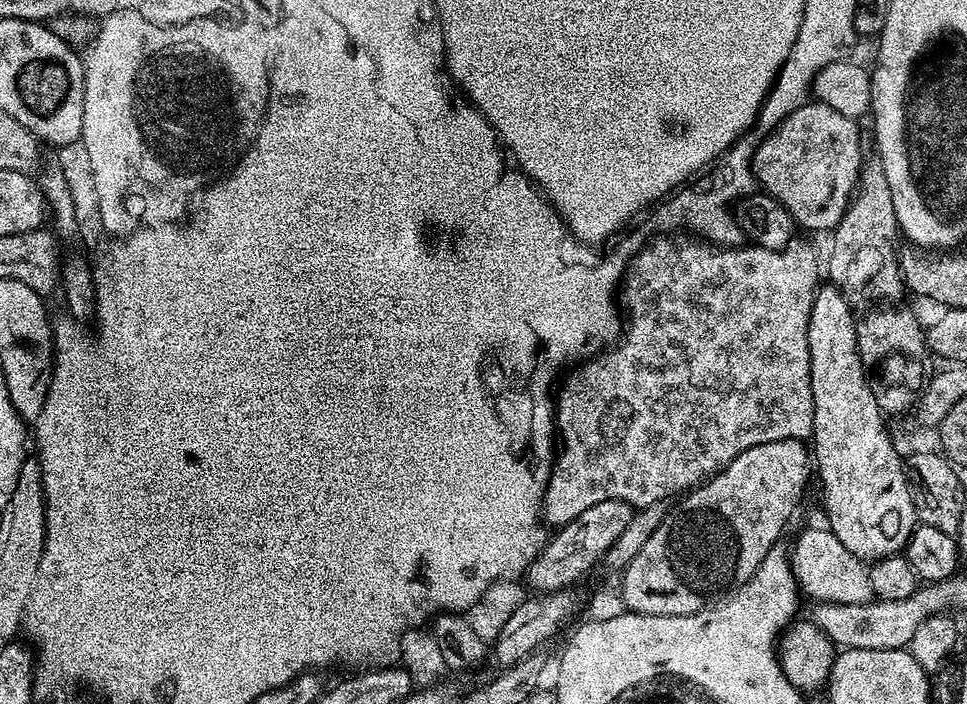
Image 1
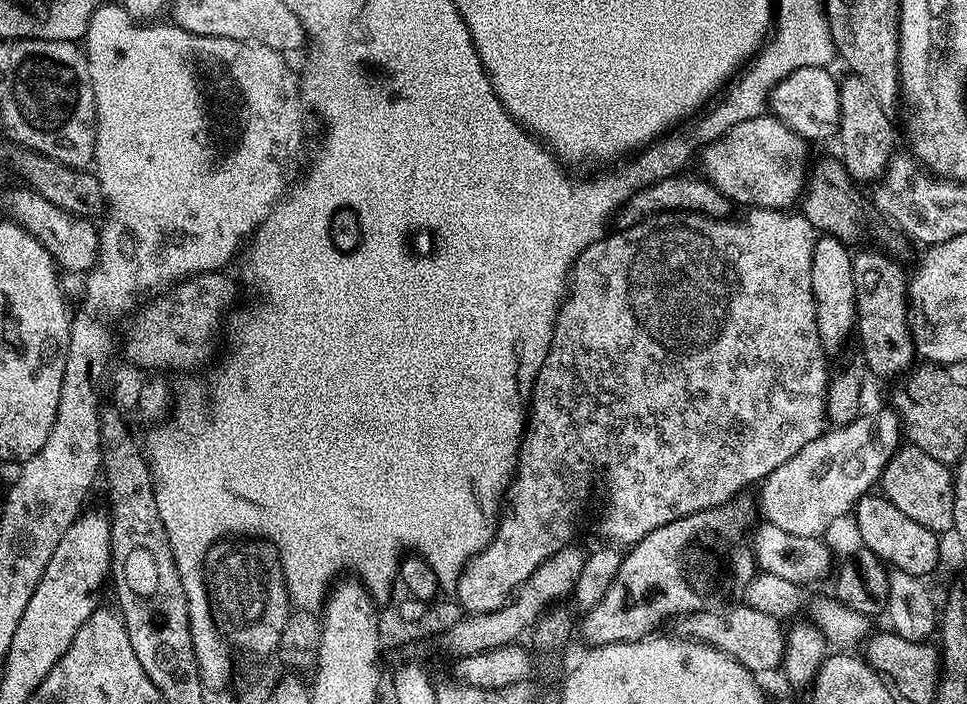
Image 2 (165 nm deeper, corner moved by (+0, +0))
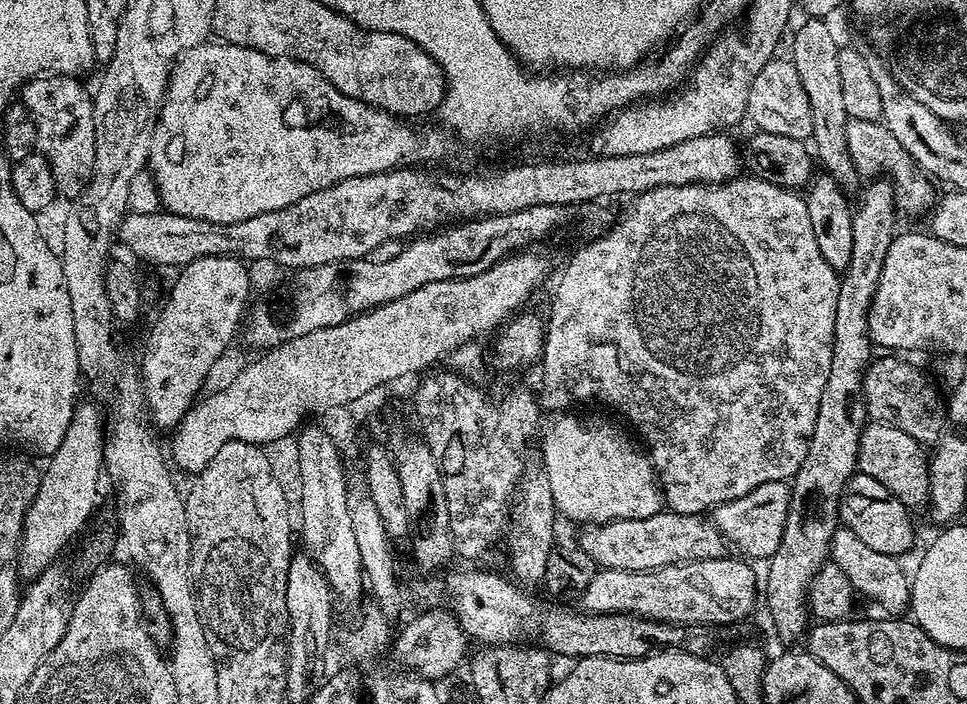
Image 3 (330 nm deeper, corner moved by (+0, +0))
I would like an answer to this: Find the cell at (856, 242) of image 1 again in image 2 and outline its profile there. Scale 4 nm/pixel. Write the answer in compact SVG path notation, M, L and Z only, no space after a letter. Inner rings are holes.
M848 74L840 85L840 122L838 141L840 140L839 159L844 162L853 181L879 181L894 157L896 148L896 128L892 125L893 117L882 110L881 102L872 91L869 82L855 74Z

